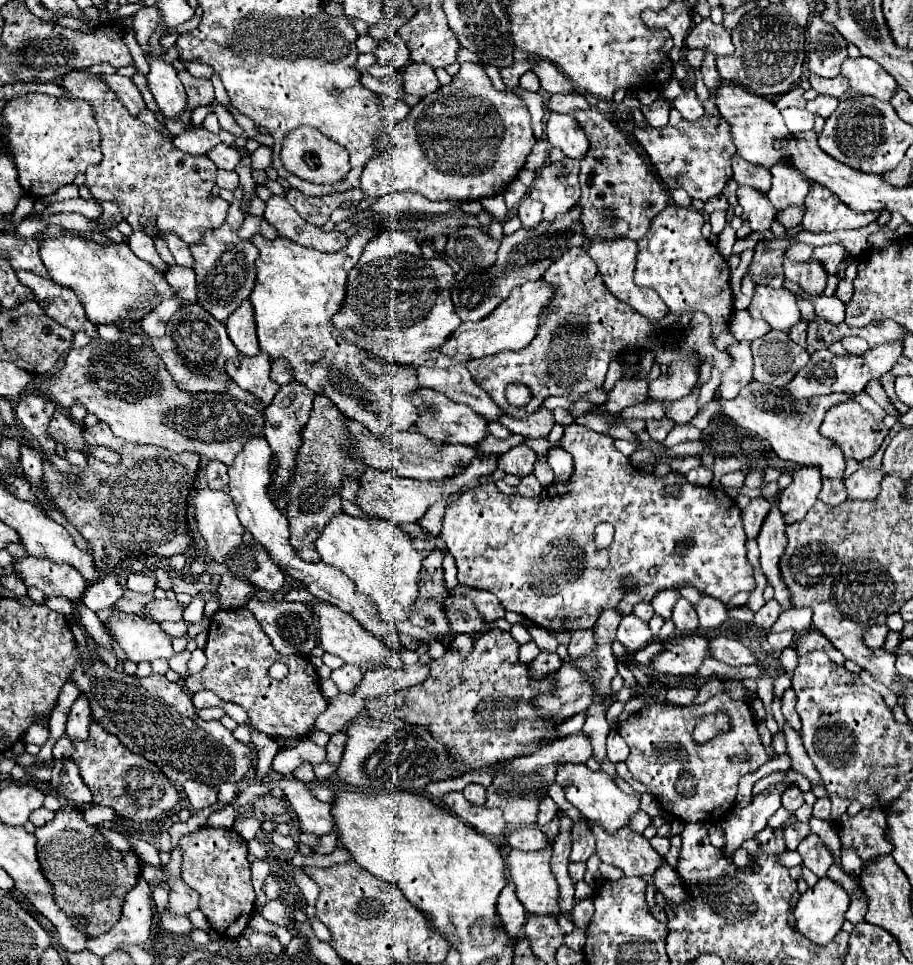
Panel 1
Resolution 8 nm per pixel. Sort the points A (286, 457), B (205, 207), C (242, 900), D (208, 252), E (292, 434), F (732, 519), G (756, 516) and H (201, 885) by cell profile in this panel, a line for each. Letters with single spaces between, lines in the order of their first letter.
A E
B
C H
D
F
G

